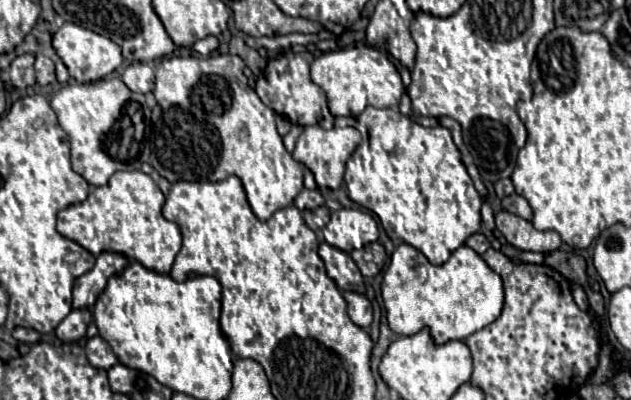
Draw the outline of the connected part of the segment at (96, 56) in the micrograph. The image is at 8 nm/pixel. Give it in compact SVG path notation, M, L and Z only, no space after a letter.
M65 22L55 34L53 34L53 48L57 52L57 56L61 58L61 62L67 66L69 76L75 78L77 82L93 82L93 80L101 80L107 74L111 74L115 68L121 66L123 56L119 52L119 46L111 40L107 40L105 36L99 36L87 28L81 28L77 24Z

